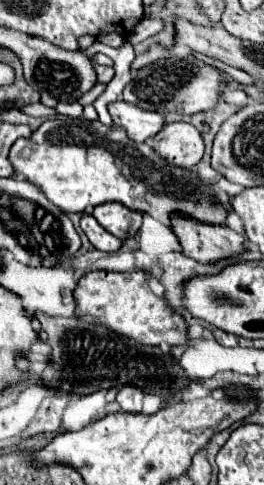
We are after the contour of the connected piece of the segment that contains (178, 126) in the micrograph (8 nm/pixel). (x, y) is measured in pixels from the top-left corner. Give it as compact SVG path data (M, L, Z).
M186 122L166 124L154 138L154 152L172 166L192 168L204 154L204 142L200 132Z

